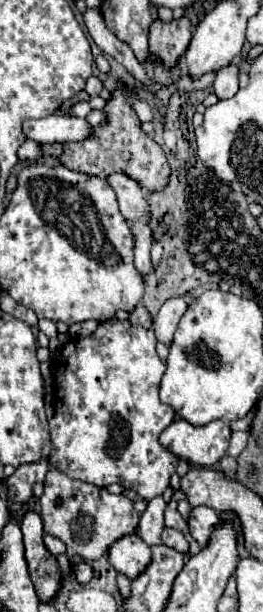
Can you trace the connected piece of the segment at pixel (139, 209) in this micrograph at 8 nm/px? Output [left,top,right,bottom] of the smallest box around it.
[107,174,153,276]

